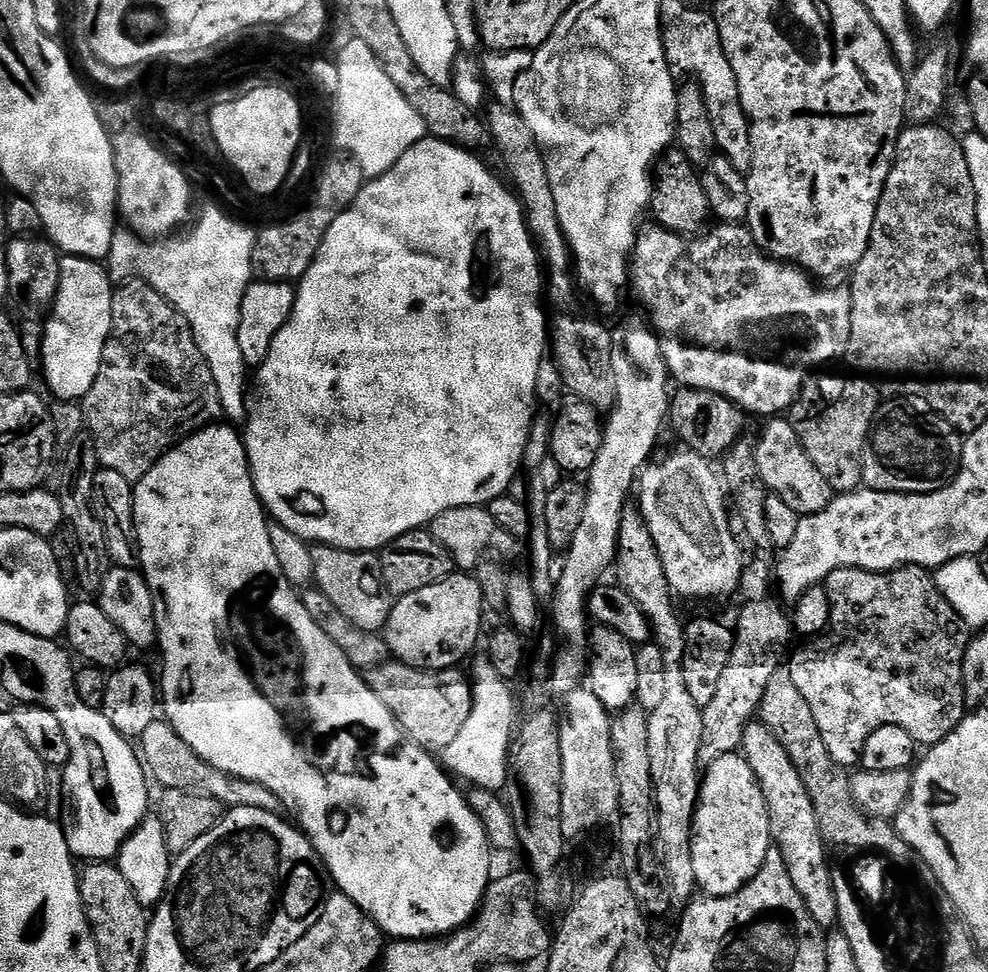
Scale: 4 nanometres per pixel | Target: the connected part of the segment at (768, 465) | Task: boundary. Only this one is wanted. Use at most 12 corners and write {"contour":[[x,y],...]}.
{"contour":[[791,419],[755,441],[758,474],[798,515],[833,503],[832,487]]}

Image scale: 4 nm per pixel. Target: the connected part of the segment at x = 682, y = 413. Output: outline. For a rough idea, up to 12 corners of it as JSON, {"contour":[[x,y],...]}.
{"contour":[[685,387],[668,422],[689,451],[718,460],[741,441],[743,409]]}

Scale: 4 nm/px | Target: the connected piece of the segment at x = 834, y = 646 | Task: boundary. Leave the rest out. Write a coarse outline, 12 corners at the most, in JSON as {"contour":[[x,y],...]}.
{"contour":[[918,567],[828,576],[786,667],[834,762],[966,715],[970,629]]}

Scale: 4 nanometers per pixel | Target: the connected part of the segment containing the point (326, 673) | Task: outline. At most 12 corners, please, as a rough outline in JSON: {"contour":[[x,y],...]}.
{"contour":[[243,435],[135,484],[163,719],[398,940],[494,852],[278,566]]}

